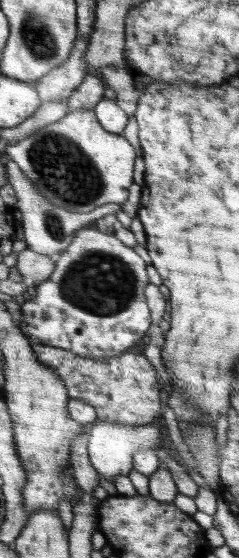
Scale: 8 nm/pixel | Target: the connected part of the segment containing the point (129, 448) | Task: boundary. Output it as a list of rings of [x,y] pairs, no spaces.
[[[97,421],[88,432],[88,456],[92,466],[99,476],[109,482],[113,482],[118,474],[127,475],[133,470],[133,456],[138,450],[154,450],[160,442],[160,428],[150,424],[110,424],[109,422]]]

